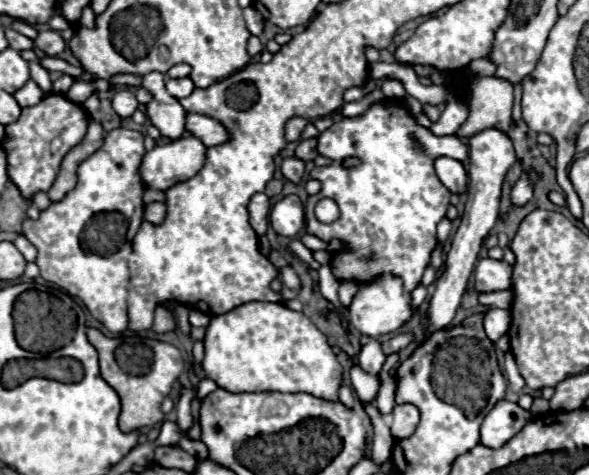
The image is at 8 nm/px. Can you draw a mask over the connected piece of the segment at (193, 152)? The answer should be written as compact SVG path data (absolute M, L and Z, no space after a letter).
M192 134L180 140L156 146L144 154L140 174L148 188L168 190L200 172L206 162L206 146Z

